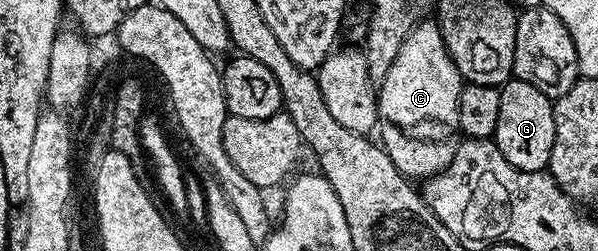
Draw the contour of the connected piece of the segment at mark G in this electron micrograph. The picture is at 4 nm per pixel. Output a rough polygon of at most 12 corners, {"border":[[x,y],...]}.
{"border":[[515,77],[502,83],[492,141],[508,164],[545,171],[554,102]]}

